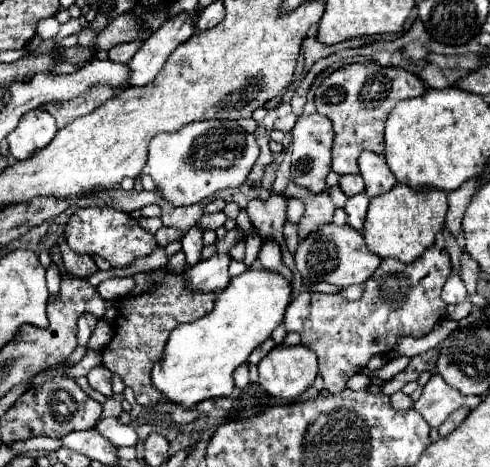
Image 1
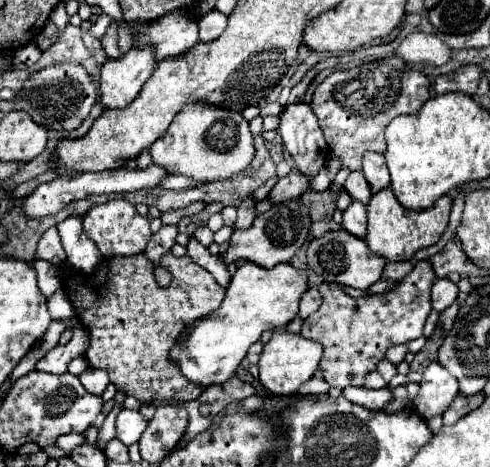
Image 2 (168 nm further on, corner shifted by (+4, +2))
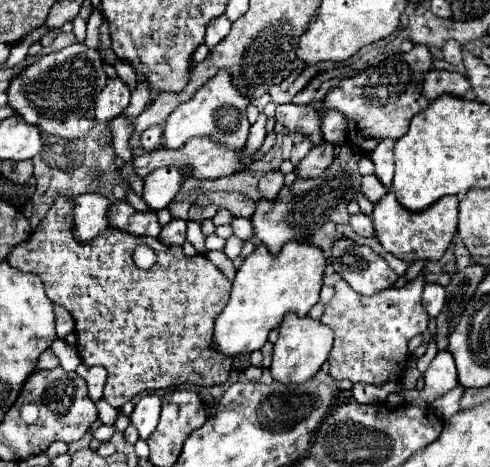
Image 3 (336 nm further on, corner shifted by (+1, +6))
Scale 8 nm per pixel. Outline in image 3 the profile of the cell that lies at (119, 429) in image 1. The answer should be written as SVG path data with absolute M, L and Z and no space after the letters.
M143 396L131 414L131 424L139 430L141 438L149 438L149 434L155 430L161 414L161 398L159 396Z

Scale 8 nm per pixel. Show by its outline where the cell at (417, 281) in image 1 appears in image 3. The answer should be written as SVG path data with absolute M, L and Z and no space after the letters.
M419 274L403 288L387 288L375 296L357 294L345 280L335 284L335 296L327 304L321 322L335 332L335 346L329 354L329 374L335 380L351 380L379 386L383 382L401 382L409 362L407 344L413 336L425 332L429 316L421 304L425 276Z

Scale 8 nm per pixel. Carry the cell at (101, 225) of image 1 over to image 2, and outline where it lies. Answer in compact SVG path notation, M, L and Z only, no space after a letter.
M110 200L106 204L96 204L92 206L84 218L82 218L84 232L94 244L100 248L104 258L114 258L114 256L134 256L144 252L146 244L152 238L150 232L150 220L146 216L140 216L136 208L126 202L126 200Z

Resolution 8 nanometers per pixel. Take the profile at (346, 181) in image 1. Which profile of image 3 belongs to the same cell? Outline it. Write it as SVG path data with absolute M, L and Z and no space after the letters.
M371 174L371 176L363 176L361 190L363 190L363 194L365 194L373 204L377 204L377 202L389 192L389 188L383 186L383 184L377 180L375 174Z

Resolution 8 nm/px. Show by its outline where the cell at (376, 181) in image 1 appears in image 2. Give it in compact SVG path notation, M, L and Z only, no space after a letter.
M366 152L362 158L362 172L370 184L372 194L380 192L390 184L390 174L384 162L384 156L378 152Z

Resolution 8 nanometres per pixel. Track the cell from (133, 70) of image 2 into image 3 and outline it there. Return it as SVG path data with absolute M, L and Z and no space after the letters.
M121 78L107 80L107 86L103 88L101 96L97 96L93 110L95 110L95 120L97 122L109 122L115 116L119 116L127 106L129 106L131 92L123 84Z

